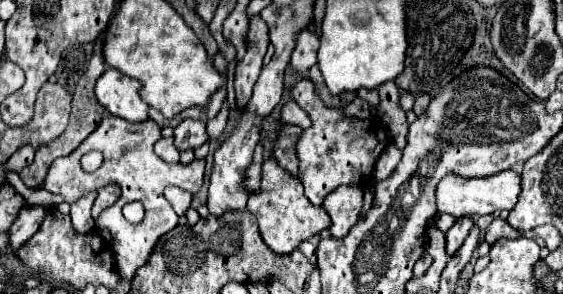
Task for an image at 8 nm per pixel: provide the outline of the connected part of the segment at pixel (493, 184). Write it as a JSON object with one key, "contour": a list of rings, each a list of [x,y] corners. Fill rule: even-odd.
{"contour":[[[505,170],[487,178],[461,178],[455,174],[445,176],[437,186],[437,208],[439,212],[459,216],[485,216],[495,210],[513,210],[521,192],[521,174],[515,170]]]}

